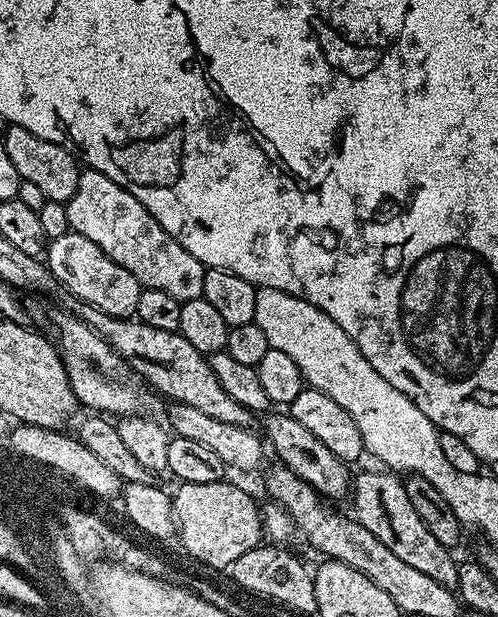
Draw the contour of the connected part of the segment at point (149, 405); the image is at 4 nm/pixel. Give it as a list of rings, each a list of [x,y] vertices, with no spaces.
[[[56,310],[48,320],[47,335],[60,353],[66,374],[77,401],[85,409],[112,418],[123,416],[152,416],[160,408],[161,397],[144,383],[137,372],[111,348],[85,320],[79,320],[71,312]]]

